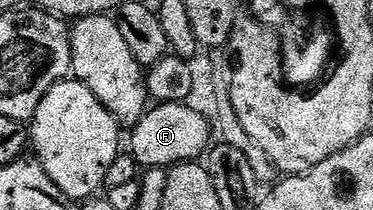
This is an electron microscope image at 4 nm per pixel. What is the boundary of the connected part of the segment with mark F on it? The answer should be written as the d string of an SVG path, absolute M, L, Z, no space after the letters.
M184 102L159 103L147 109L139 123L132 126L131 146L129 151L138 166L172 168L180 163L196 160L208 150L211 139L212 124L206 115L189 108Z

